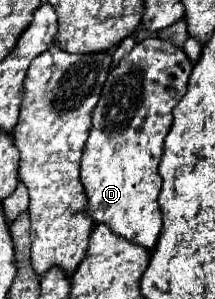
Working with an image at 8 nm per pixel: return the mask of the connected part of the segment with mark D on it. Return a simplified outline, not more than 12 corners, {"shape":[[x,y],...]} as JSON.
{"shape":[[146,38],[108,74],[80,166],[90,218],[146,250],[184,50]]}

